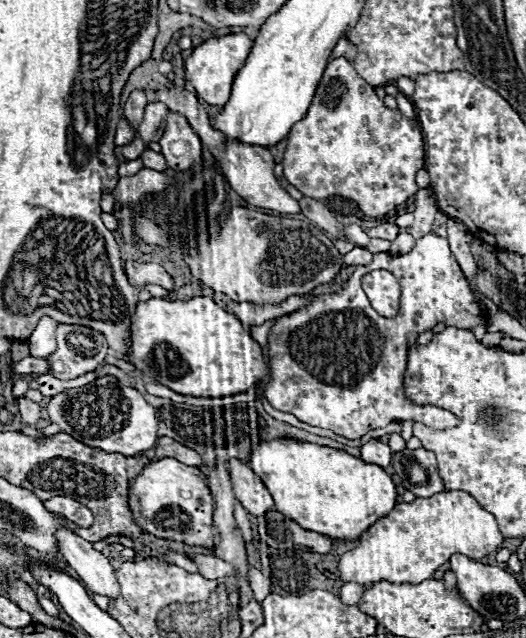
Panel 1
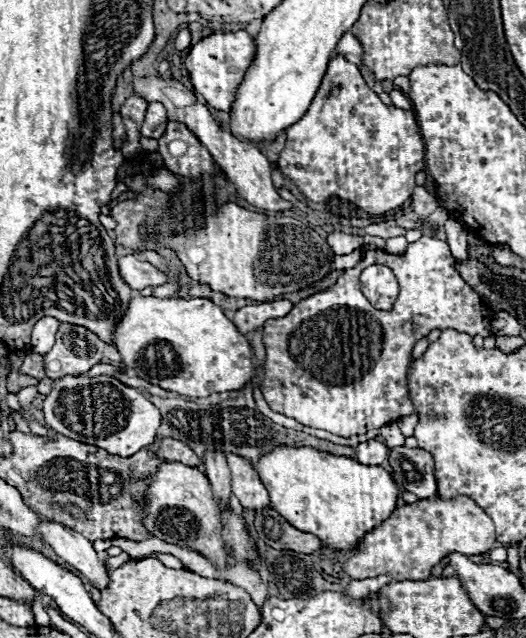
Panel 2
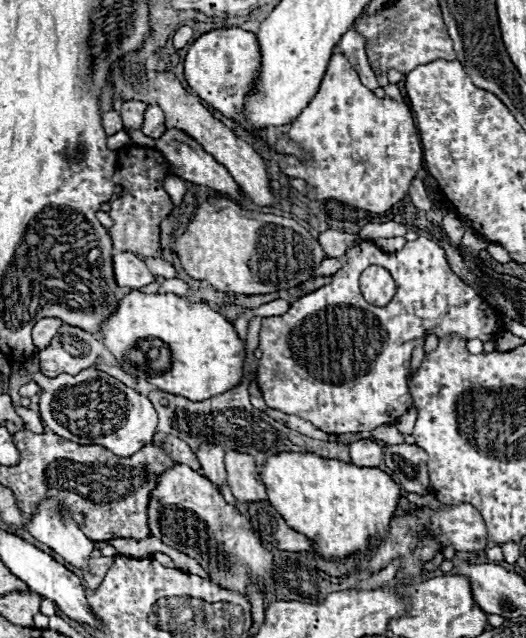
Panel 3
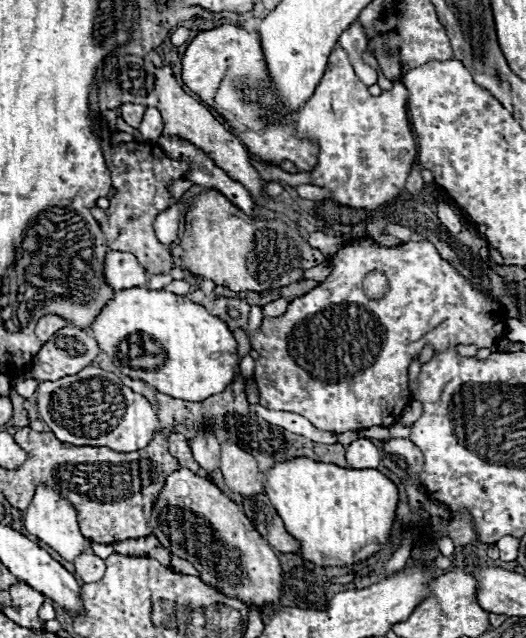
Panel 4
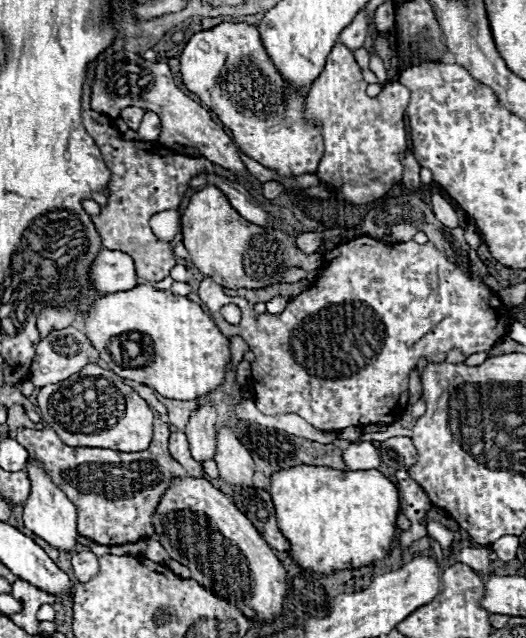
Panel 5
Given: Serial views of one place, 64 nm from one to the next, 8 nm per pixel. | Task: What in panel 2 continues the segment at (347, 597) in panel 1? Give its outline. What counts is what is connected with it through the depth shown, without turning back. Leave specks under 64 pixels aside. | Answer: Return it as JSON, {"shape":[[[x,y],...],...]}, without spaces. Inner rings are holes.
{"shape":[[[378,576],[378,578],[368,578],[368,580],[352,580],[346,588],[346,596],[348,598],[354,598],[354,600],[360,600],[364,596],[368,596],[370,592],[376,592],[380,590],[384,584],[390,584],[392,578],[390,576]]]}

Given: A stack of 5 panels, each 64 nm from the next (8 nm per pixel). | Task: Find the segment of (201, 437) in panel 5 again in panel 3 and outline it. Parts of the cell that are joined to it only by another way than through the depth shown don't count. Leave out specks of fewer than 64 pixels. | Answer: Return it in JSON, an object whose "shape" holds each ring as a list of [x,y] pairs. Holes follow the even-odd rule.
{"shape":[[[202,444],[196,452],[196,458],[202,464],[204,476],[222,492],[226,486],[226,468],[224,468],[224,448],[216,448],[216,444]]]}

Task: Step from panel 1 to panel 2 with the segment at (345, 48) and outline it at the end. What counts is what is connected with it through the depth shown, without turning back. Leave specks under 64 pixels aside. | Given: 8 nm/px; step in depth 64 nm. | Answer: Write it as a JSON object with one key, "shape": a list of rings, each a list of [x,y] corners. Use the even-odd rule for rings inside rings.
{"shape":[[[346,32],[346,34],[340,38],[340,42],[338,42],[336,50],[334,50],[334,56],[336,56],[336,54],[338,54],[338,56],[344,56],[348,62],[360,66],[362,46],[360,46],[360,42],[358,42],[350,32]]]}

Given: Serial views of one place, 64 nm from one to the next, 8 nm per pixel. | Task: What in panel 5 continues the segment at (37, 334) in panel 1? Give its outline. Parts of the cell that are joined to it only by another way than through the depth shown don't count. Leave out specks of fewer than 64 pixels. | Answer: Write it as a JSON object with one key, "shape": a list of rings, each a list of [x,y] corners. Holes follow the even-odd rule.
{"shape":[[[46,308],[38,316],[38,332],[44,338],[44,336],[48,336],[54,330],[72,326],[74,318],[76,318],[76,310],[74,308]]]}

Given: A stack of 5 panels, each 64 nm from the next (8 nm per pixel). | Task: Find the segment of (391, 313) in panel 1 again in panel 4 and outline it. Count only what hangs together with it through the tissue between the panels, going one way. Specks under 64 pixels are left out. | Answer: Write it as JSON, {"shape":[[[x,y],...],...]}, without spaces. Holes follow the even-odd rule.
{"shape":[[[374,270],[374,272],[366,274],[366,278],[364,278],[364,292],[366,292],[368,298],[380,300],[388,292],[388,288],[390,288],[388,280],[386,280],[386,276],[382,272]]]}

